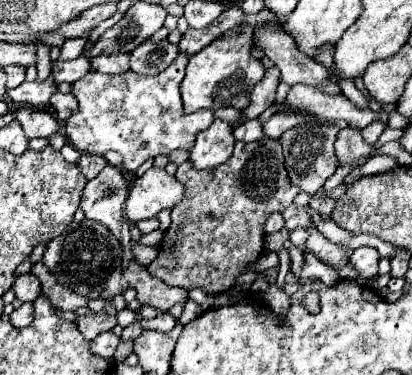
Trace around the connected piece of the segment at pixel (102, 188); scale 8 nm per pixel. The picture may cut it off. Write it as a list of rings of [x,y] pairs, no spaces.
[[[105,166],[103,172],[99,172],[99,176],[89,180],[85,184],[83,196],[81,196],[81,210],[85,212],[85,218],[101,222],[119,240],[121,250],[123,250],[123,264],[121,264],[123,268],[127,268],[133,262],[133,252],[131,252],[131,242],[133,240],[131,240],[131,234],[129,234],[129,220],[123,212],[125,200],[127,200],[127,182],[123,178],[123,172],[115,166]]]

